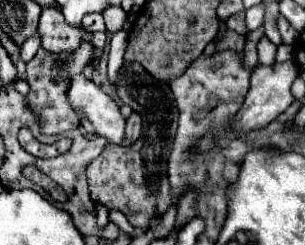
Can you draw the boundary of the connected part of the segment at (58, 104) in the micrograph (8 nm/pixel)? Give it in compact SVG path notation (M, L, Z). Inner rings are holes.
M80 42L80 46L70 54L66 54L66 52L54 54L54 52L46 52L44 48L40 48L36 52L36 56L28 62L26 76L30 82L30 94L26 96L26 100L28 100L28 106L40 116L42 134L60 134L60 132L68 132L68 130L80 126L76 112L70 108L66 92L68 92L70 80L74 80L78 74L84 72L84 68L92 60L92 56L94 56L92 42Z

